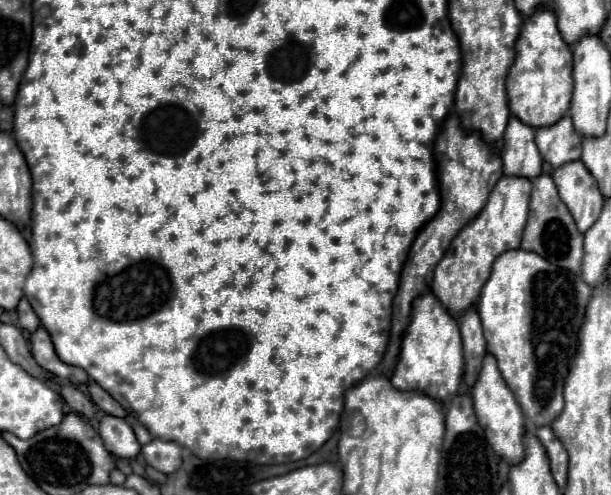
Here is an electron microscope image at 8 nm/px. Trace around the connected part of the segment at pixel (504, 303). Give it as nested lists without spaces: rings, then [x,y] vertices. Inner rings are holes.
[[[508,249],[500,253],[492,265],[492,275],[480,291],[478,313],[488,341],[488,353],[498,361],[498,369],[516,395],[526,419],[534,427],[550,425],[564,407],[562,387],[568,375],[568,365],[578,349],[578,329],[584,321],[584,311],[590,301],[592,287],[578,275],[548,263],[544,257],[524,249]]]

